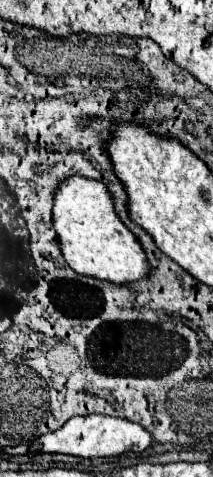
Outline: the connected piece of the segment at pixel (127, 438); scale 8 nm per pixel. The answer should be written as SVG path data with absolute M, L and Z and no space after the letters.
M90 414L90 416L76 416L64 424L64 428L58 428L56 432L48 432L38 438L40 452L50 454L72 454L80 458L108 458L108 456L120 456L126 452L140 453L152 444L152 436L136 422L104 416L104 414Z

